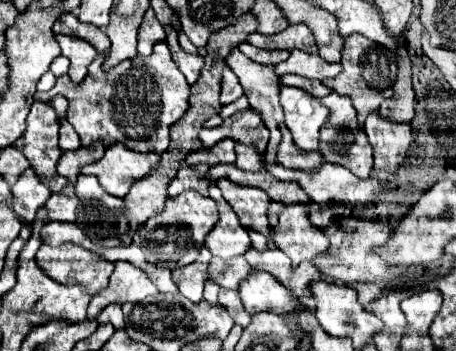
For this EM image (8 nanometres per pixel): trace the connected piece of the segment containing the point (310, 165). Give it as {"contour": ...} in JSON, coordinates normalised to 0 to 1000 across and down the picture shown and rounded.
{"contour":[[[616,353],[616,382],[621,382],[621,393],[616,393],[616,405],[612,405],[607,427],[603,427],[607,462],[616,473],[625,473],[625,479],[651,479],[651,484],[695,484],[713,462],[713,450],[704,439],[695,439],[695,433],[656,427],[643,410],[634,370],[621,353]]]}

